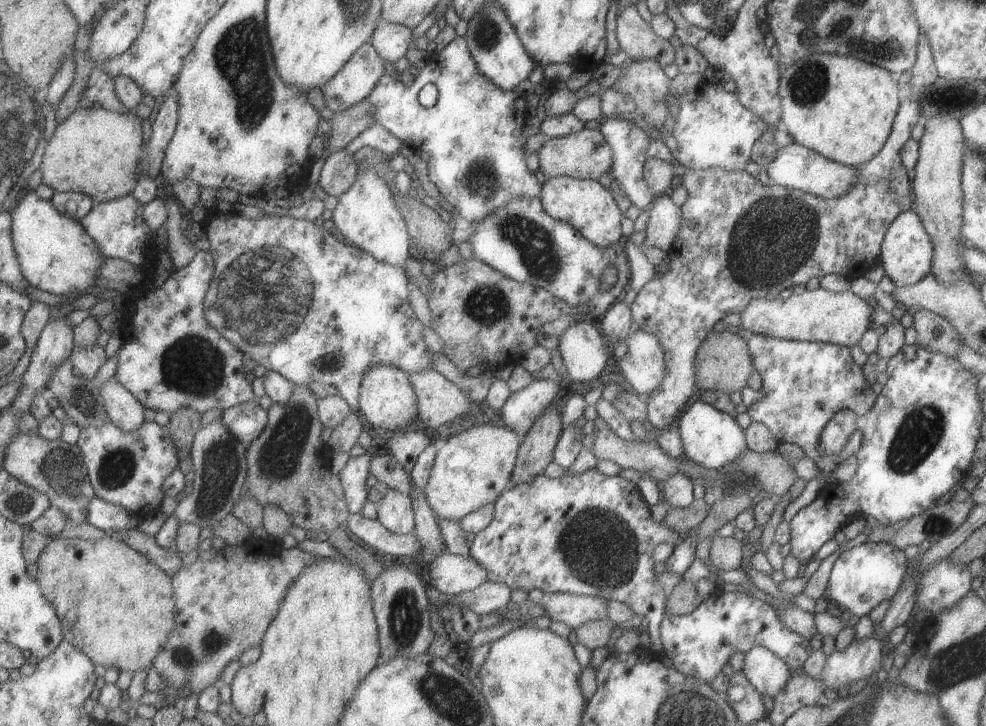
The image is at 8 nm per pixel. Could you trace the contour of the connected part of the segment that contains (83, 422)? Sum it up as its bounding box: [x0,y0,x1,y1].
[46,360,110,428]

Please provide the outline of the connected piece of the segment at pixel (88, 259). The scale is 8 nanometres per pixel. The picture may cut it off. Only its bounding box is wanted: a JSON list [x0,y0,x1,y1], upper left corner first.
[11,190,103,296]

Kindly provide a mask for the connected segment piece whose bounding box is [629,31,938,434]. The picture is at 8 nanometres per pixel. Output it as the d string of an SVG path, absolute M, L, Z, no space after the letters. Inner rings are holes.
M927 35L918 36L911 78L901 88L901 101L892 129L880 151L871 160L856 167L856 183L843 196L824 199L815 195L770 184L763 185L747 171L724 171L721 167L687 169L681 178L686 199L680 206L682 221L666 255L667 269L655 275L638 290L629 305L632 322L652 335L664 353L665 377L658 388L647 398L646 425L651 434L670 428L685 407L698 393L694 380L694 359L699 344L712 330L713 325L730 313L743 313L753 299L775 299L783 289L805 284L813 276L834 275L848 280L862 277L879 262L879 253L887 227L895 217L912 208L912 188L907 179L906 168L899 156L901 147L909 140L909 132L915 124L924 125L926 118L919 112L916 98L922 86L935 77L935 63Z

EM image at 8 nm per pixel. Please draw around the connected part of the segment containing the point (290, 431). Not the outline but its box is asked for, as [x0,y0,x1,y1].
[243,385,350,534]

